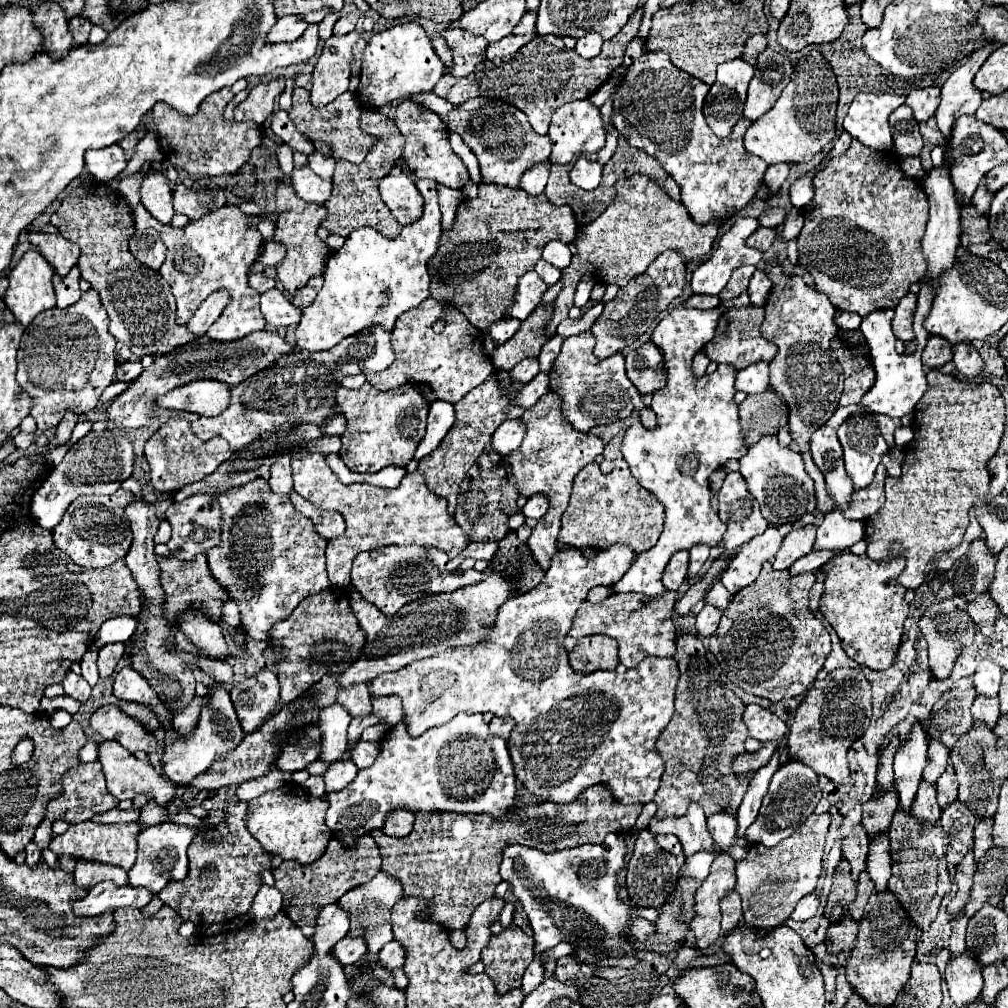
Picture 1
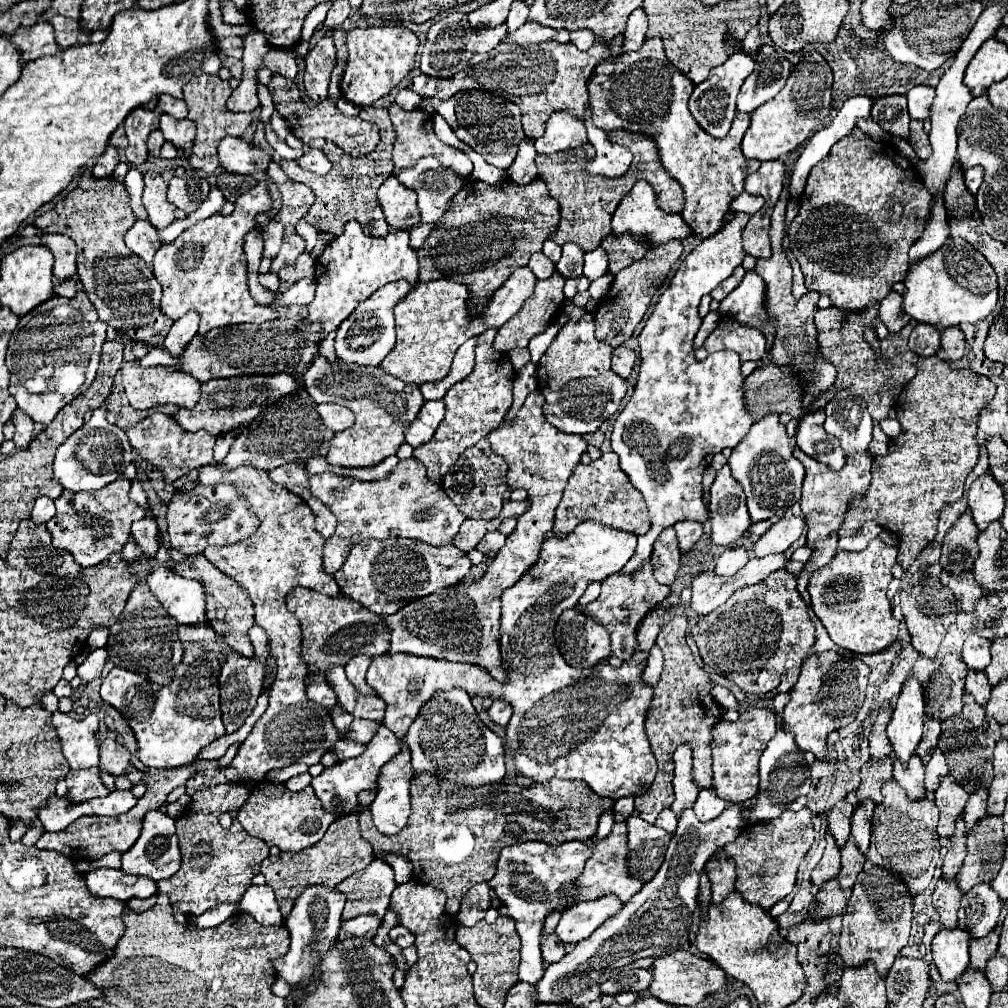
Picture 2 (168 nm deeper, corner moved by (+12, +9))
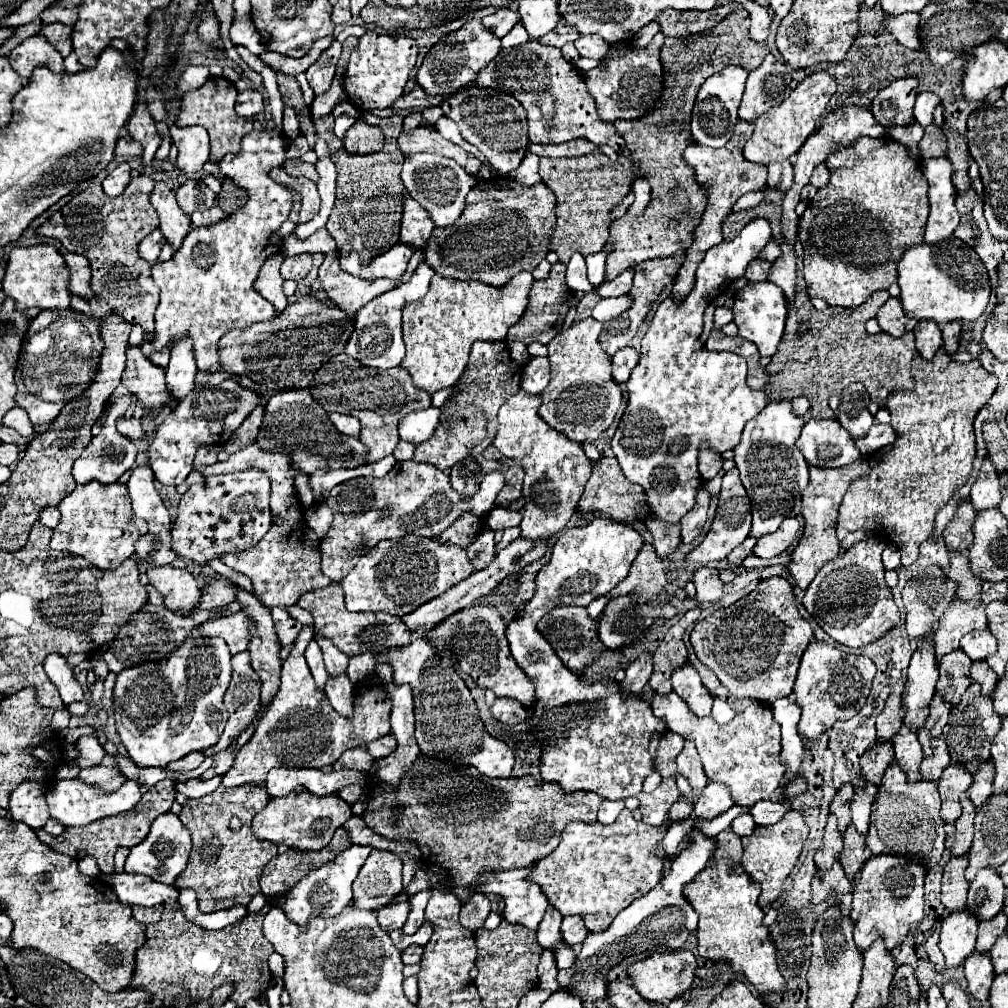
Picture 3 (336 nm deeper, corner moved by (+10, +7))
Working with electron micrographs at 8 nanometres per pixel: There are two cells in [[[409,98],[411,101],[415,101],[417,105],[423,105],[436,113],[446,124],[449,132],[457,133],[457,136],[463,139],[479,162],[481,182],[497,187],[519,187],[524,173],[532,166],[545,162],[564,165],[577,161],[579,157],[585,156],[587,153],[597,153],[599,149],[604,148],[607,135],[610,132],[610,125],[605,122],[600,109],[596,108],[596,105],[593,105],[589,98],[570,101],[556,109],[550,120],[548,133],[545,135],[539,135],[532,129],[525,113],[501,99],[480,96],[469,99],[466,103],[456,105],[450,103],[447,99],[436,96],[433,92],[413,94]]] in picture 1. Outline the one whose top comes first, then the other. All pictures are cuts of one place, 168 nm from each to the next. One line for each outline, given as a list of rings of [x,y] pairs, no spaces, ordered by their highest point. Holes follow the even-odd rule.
[[[433,92],[409,96],[417,105],[423,105],[442,119],[449,132],[457,133],[468,145],[479,162],[481,182],[497,187],[519,187],[522,177],[532,166],[549,162],[551,139],[532,129],[525,113],[501,99],[475,97],[456,105]]]
[[[589,98],[561,105],[553,113],[548,128],[547,134],[551,139],[549,163],[564,165],[577,161],[587,153],[597,153],[599,149],[604,148],[609,132],[610,125],[605,122],[600,109],[596,108]]]

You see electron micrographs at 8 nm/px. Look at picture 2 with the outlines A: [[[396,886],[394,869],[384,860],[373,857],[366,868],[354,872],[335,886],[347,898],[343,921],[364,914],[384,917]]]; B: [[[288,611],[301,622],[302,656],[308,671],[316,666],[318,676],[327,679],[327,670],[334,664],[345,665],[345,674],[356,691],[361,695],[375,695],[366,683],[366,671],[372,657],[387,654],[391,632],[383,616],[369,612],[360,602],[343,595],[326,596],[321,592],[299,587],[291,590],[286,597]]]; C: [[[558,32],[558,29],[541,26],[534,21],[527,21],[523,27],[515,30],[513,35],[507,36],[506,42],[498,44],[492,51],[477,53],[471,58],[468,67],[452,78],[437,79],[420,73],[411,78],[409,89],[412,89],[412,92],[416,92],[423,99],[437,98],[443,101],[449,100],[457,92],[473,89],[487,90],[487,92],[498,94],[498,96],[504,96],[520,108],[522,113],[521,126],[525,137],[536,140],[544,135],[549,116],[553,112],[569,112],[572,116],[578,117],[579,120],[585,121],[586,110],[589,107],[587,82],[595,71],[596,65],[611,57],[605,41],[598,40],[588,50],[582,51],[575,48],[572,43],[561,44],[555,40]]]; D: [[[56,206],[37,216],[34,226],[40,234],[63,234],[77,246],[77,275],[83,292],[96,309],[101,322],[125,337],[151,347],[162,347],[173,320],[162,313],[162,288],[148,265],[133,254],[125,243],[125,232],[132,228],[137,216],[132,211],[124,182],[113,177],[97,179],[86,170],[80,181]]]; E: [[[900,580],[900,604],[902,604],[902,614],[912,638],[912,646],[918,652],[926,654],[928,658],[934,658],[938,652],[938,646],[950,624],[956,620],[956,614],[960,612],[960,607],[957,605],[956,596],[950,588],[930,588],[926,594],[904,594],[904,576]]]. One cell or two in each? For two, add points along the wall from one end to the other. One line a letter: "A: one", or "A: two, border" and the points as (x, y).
A: one
B: two, border (371, 657), (364, 654), (354, 655), (344, 664)
C: two, border (554, 40), (524, 46), (506, 42)
D: one
E: one

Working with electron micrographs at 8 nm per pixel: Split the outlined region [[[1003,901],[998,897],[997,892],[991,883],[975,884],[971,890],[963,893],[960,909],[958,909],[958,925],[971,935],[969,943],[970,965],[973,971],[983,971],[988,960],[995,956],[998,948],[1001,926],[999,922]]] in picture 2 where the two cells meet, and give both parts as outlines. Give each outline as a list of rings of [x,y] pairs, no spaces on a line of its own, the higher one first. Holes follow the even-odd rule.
[[[991,883],[975,884],[963,893],[958,909],[958,925],[969,932],[971,938],[983,938],[999,924],[1003,901]]]
[[[998,924],[992,932],[983,938],[971,938],[969,943],[969,967],[972,967],[973,971],[983,971],[988,960],[995,956],[1000,934],[1001,926]]]

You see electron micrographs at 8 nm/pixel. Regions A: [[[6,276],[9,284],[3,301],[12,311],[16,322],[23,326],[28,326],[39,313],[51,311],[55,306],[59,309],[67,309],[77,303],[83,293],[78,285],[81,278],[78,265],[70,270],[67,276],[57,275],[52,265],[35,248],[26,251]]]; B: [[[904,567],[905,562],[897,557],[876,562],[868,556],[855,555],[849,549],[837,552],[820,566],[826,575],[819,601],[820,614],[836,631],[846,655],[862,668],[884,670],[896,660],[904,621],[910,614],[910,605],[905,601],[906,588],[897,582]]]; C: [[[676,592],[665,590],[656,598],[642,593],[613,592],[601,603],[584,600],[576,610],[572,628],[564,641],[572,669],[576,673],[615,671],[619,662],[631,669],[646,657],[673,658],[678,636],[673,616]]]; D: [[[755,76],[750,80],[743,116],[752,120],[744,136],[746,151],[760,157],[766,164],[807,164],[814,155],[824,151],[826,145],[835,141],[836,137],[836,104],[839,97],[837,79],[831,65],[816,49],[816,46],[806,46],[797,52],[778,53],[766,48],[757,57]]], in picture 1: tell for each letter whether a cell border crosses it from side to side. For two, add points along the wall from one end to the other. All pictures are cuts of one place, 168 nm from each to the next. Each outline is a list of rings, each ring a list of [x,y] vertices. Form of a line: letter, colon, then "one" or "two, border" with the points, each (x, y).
A: two, border (55, 274), (51, 278), (51, 282), (56, 305)
B: one
C: two, border (568, 652), (582, 636), (602, 633), (611, 636), (616, 641), (619, 661)
D: two, border (786, 53), (792, 67), (789, 80), (772, 106), (753, 122)

